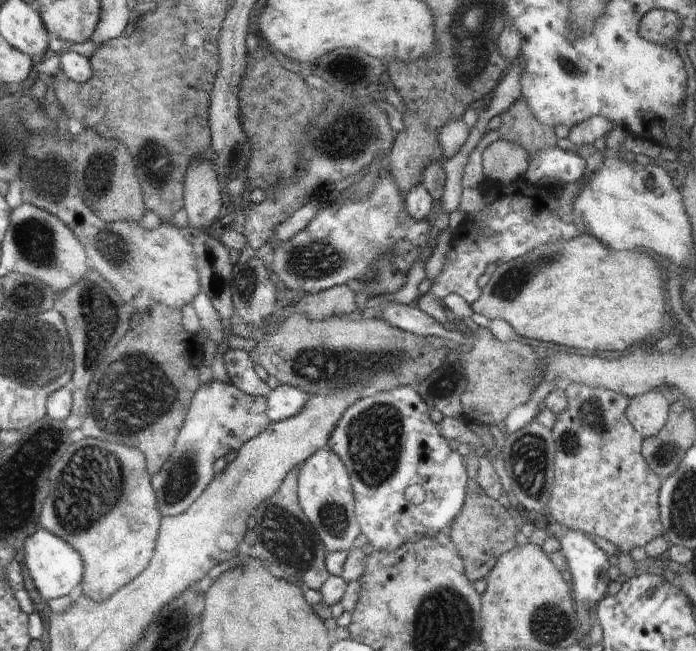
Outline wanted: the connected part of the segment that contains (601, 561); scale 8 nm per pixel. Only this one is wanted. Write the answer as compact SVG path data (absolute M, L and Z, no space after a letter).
M579 529L564 530L559 542L567 568L570 569L572 575L572 583L574 583L573 596L576 604L580 604L583 600L588 601L593 614L594 606L606 596L611 582L608 574L608 569L611 567L609 556L598 548L590 536Z

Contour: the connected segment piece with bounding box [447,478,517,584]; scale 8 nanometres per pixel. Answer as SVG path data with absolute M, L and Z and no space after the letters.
M470 478L466 488L463 508L450 524L447 534L451 547L463 561L465 578L473 584L491 572L502 554L517 546L517 527L516 520L509 510L498 501L489 498L474 478Z

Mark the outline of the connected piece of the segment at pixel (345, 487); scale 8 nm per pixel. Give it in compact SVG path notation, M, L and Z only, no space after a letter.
M328 446L312 454L296 470L297 496L302 512L314 526L326 551L350 551L360 533L355 513L353 491L342 460Z

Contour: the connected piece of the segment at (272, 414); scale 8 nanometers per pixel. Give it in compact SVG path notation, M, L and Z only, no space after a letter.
M278 384L265 398L265 414L271 422L287 420L301 412L309 396L289 385Z

